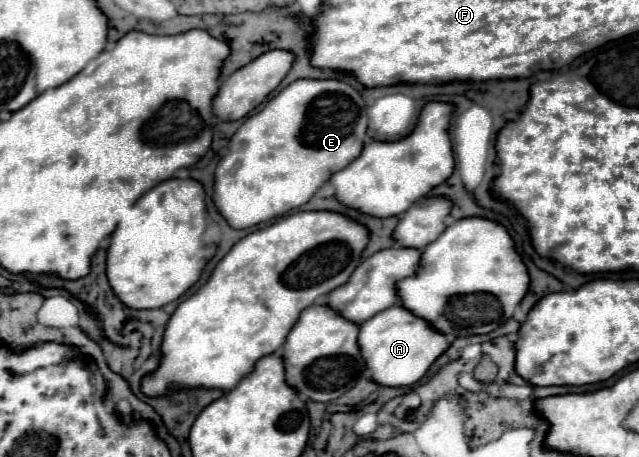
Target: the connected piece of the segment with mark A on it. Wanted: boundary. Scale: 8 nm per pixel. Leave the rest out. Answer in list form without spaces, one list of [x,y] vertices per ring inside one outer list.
[[[396,303],[394,307],[380,311],[360,325],[358,345],[360,355],[364,357],[366,367],[372,371],[372,379],[376,383],[388,387],[408,387],[418,383],[434,361],[448,351],[450,339],[444,337],[444,333],[436,333],[428,321],[412,317],[408,309],[400,309],[400,303]]]

